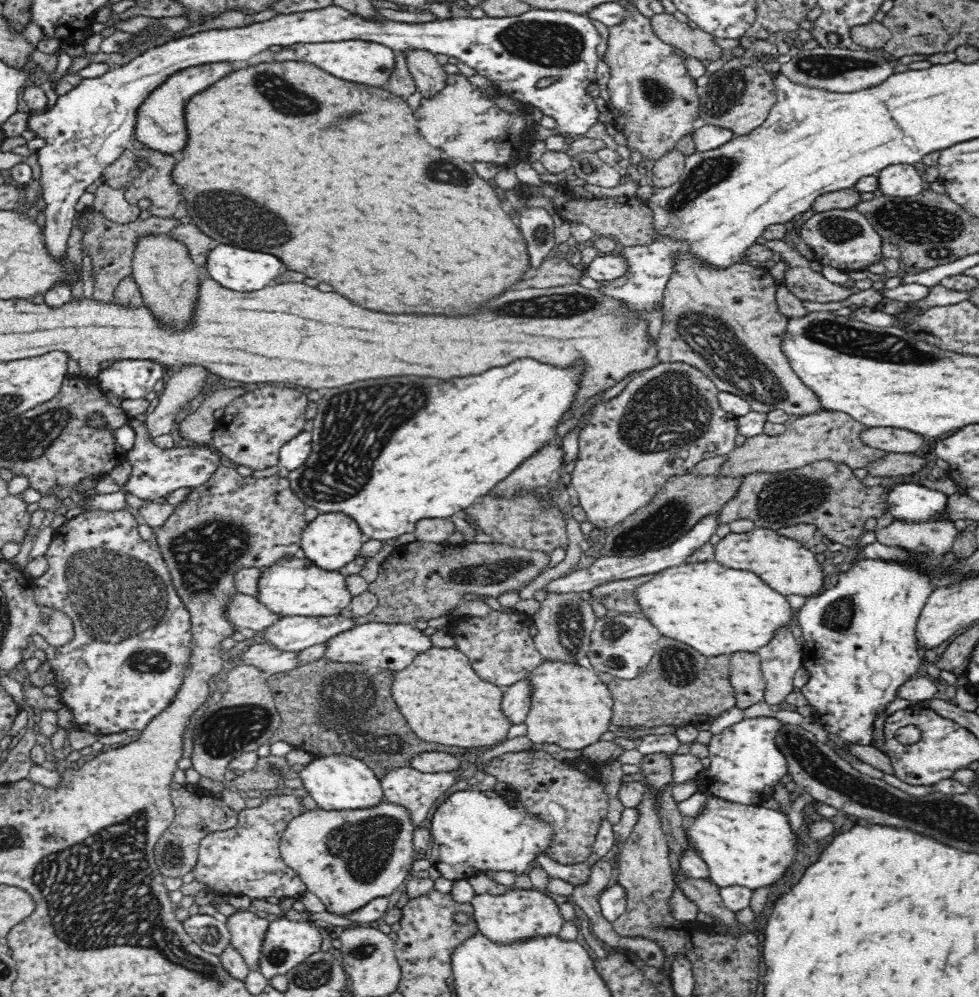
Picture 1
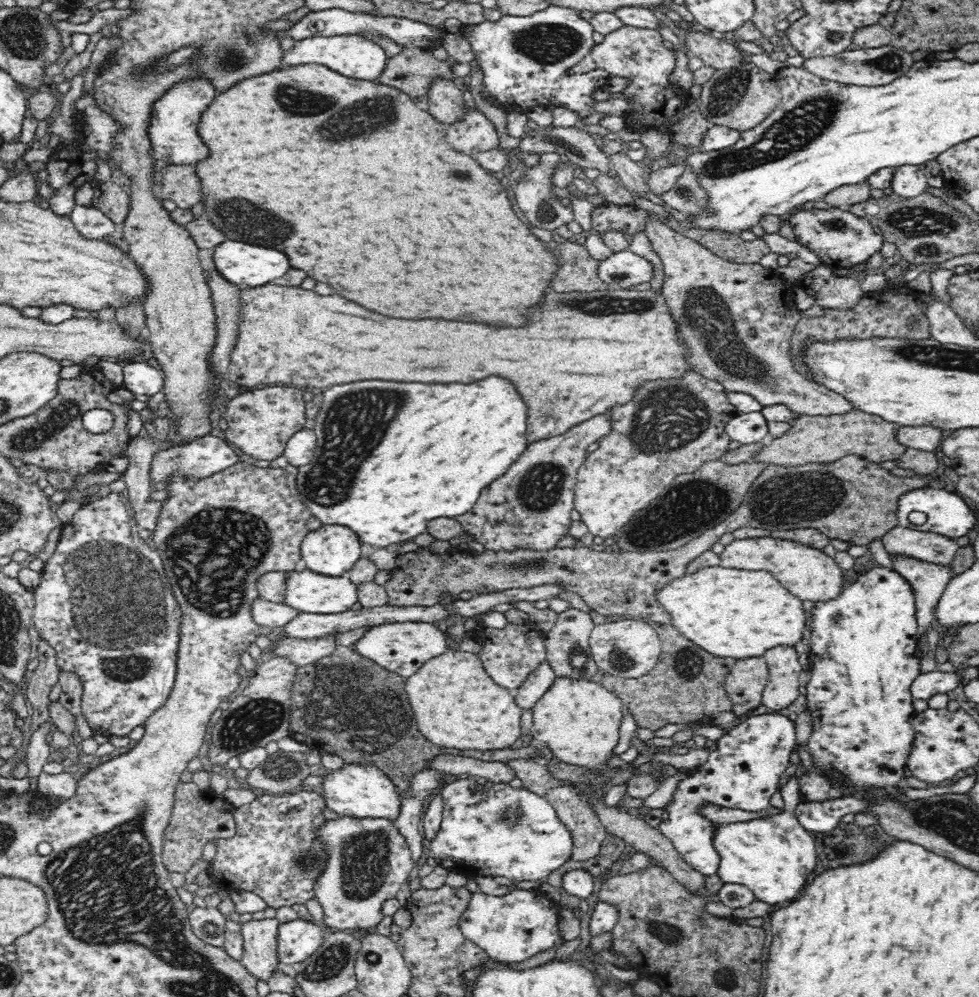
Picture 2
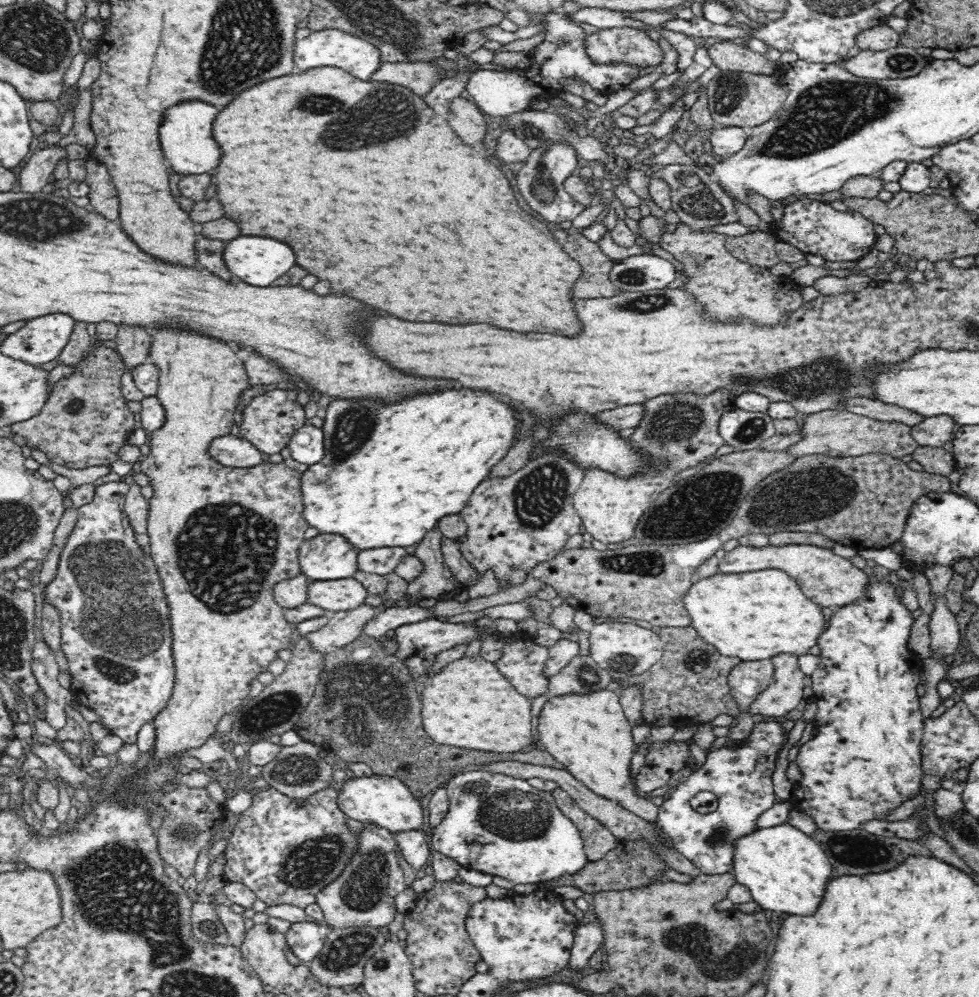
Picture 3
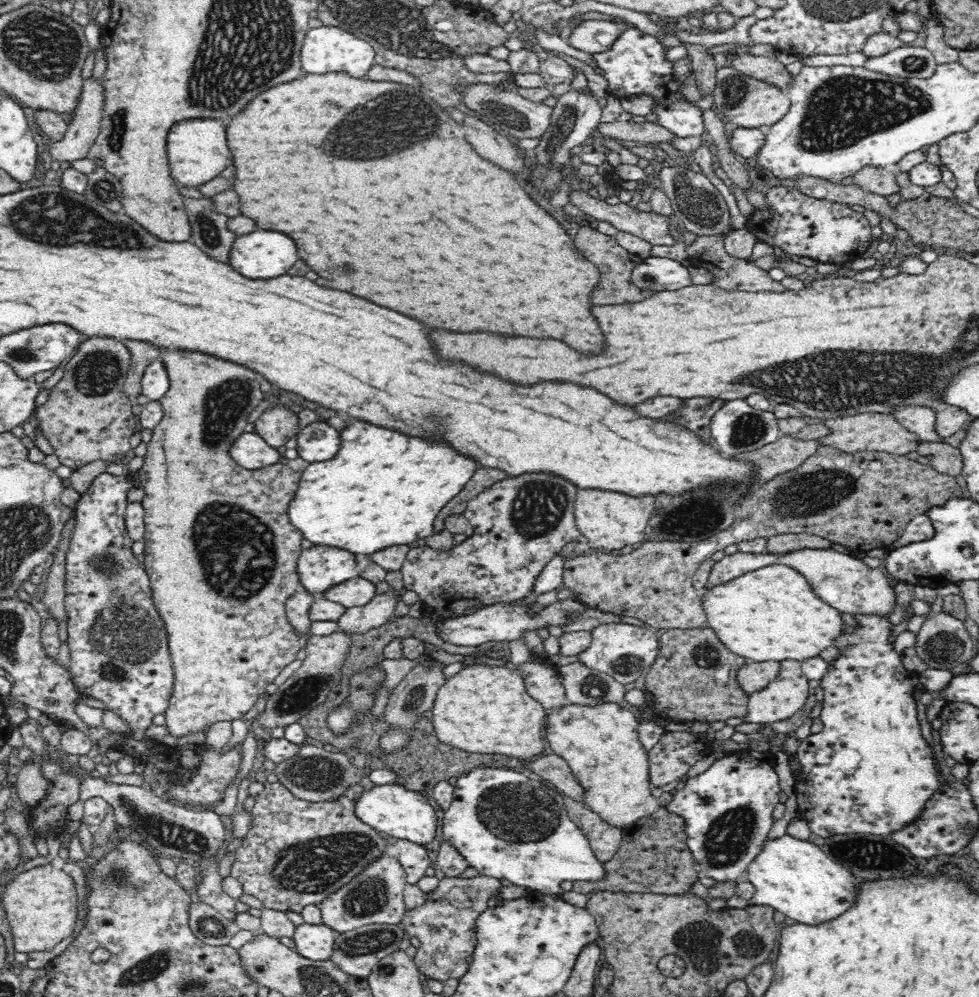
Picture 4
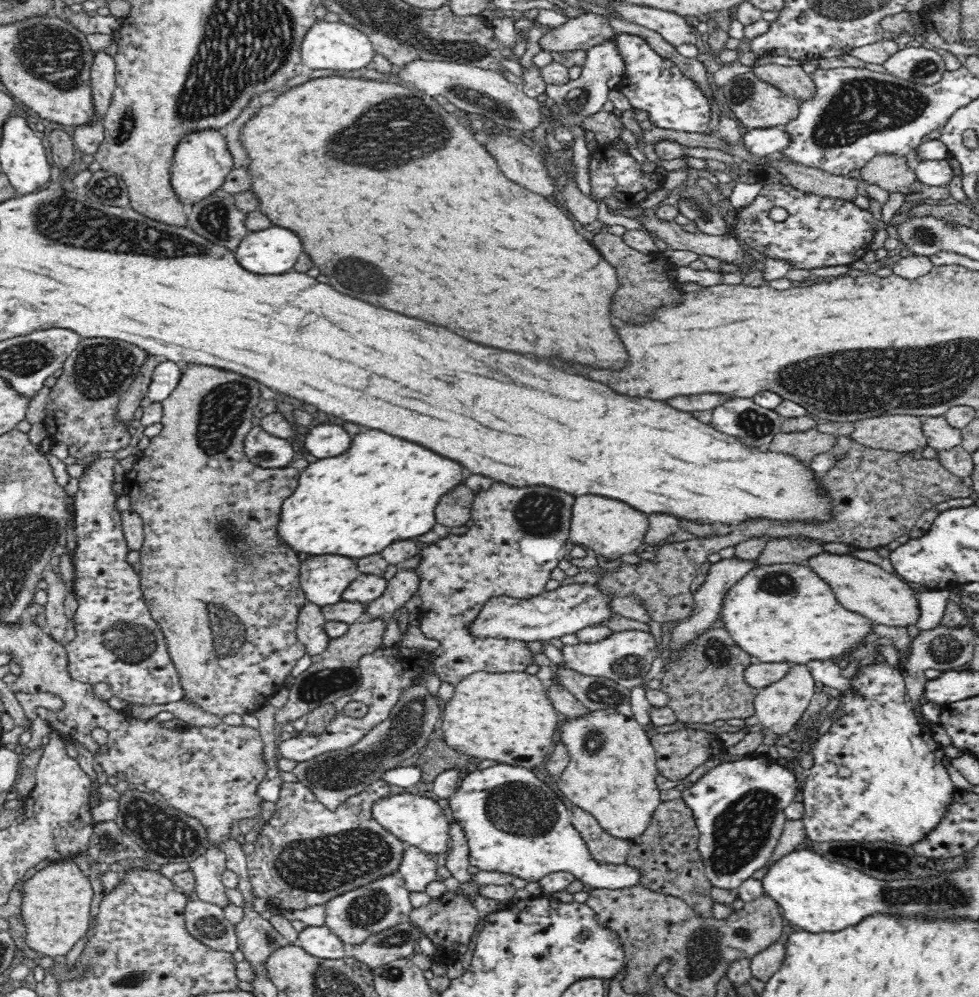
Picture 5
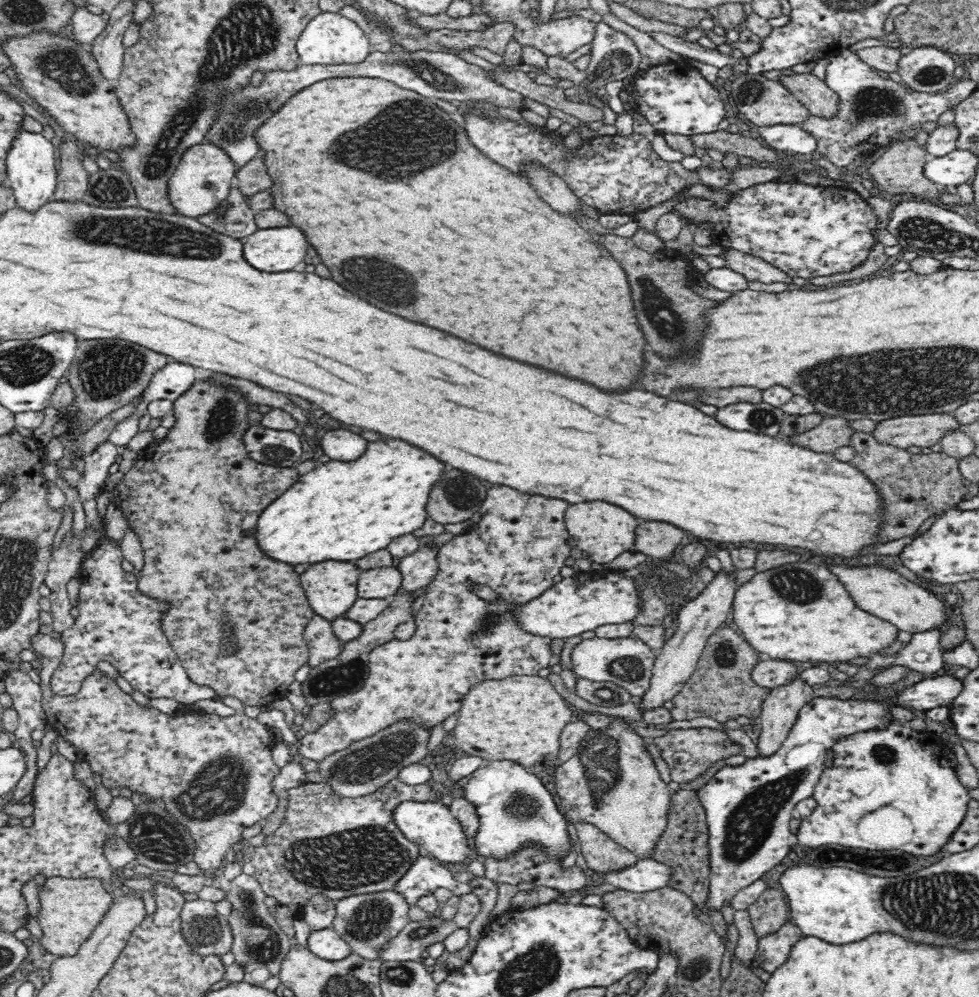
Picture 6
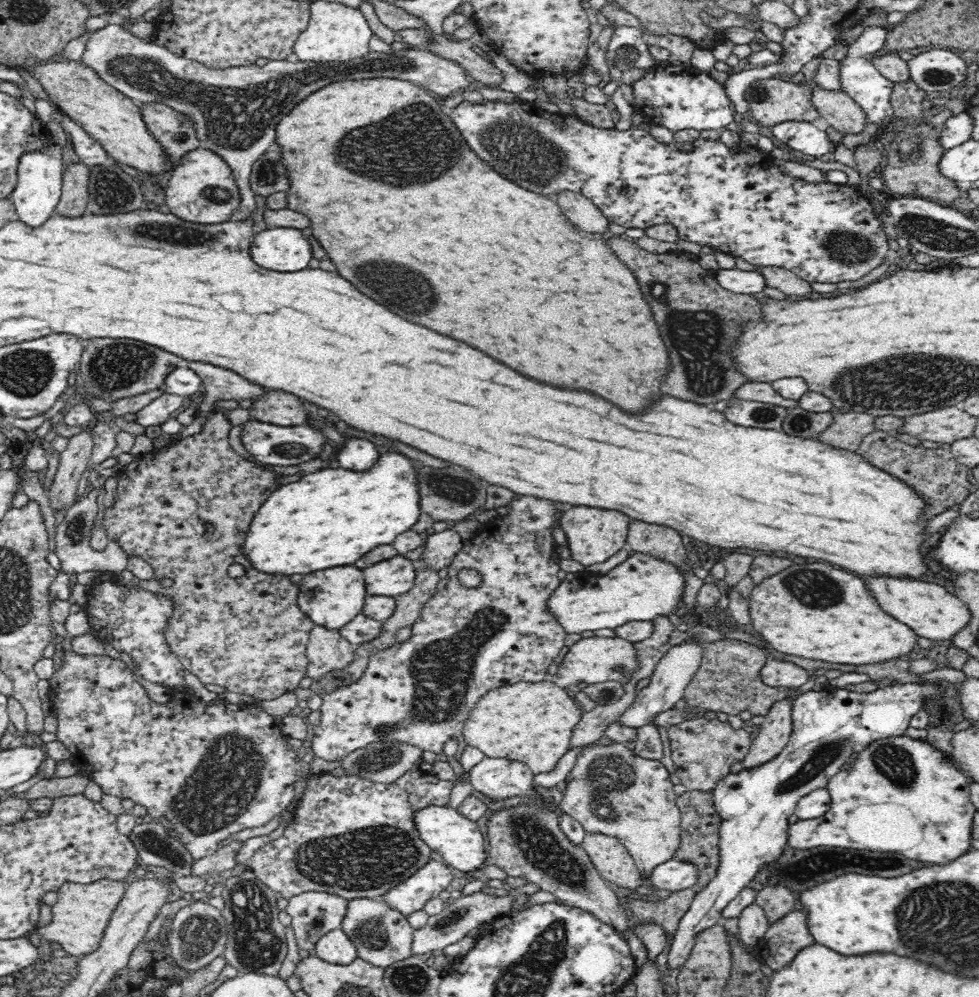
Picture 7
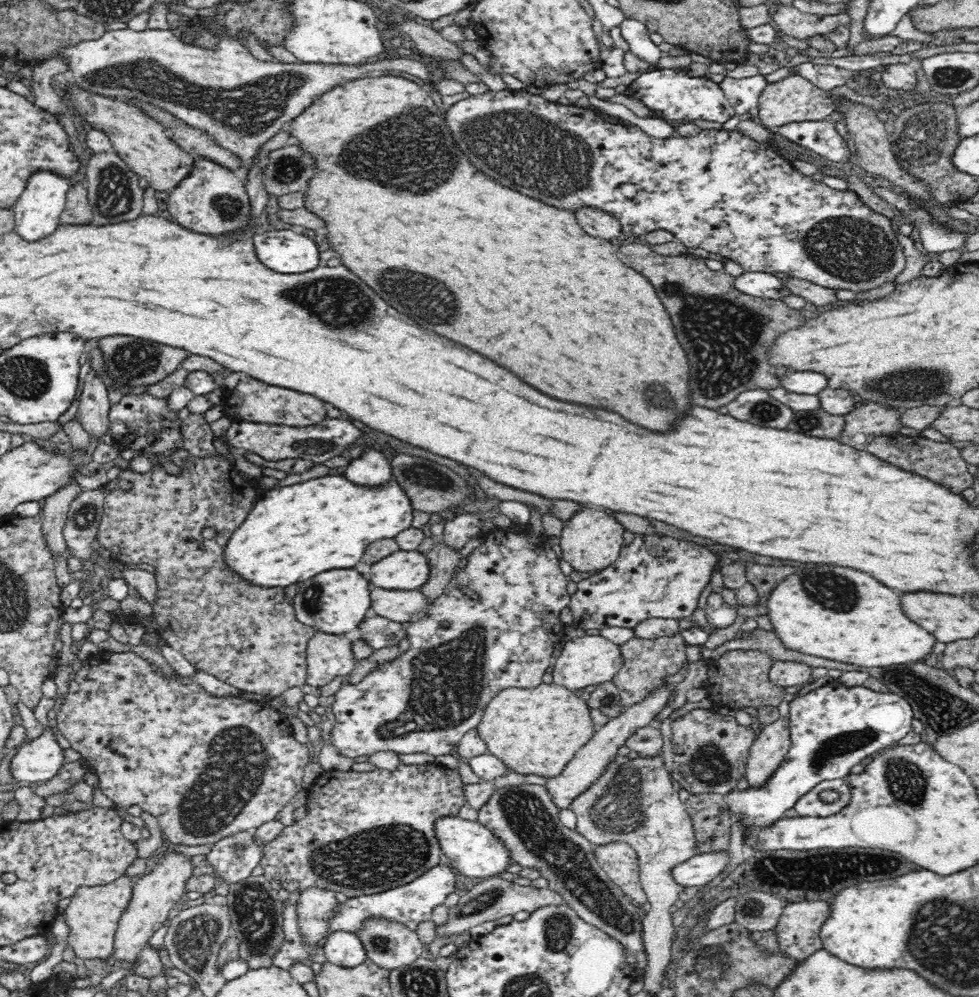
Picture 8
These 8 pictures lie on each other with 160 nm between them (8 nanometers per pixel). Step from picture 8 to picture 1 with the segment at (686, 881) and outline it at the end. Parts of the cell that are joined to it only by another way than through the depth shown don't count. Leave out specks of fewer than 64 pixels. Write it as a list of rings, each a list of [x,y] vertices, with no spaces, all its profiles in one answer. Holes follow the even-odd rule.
[[[473,786],[458,791],[436,807],[429,817],[432,837],[431,865],[446,880],[464,881],[485,871],[526,874],[536,854],[546,854],[554,843],[550,824],[534,817],[524,807],[512,808],[497,791],[478,791]]]

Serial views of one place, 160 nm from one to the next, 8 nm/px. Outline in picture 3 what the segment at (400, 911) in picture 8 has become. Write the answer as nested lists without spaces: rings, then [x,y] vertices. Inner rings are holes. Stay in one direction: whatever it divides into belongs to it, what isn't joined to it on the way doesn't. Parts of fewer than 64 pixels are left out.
[[[404,830],[404,832],[396,832],[394,837],[398,841],[402,857],[416,872],[428,864],[428,858],[433,851],[428,847],[422,831]]]

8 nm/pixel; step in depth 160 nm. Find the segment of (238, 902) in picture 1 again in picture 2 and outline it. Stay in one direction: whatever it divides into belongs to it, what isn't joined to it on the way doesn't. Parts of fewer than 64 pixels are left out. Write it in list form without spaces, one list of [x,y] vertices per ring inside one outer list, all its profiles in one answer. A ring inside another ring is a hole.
[[[276,919],[240,922],[243,955],[241,963],[256,979],[268,981],[278,968],[276,936],[281,923]]]

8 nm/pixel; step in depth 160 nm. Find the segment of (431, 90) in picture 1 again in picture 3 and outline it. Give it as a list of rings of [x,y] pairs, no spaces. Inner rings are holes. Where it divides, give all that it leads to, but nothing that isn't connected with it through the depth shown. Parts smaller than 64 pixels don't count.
[[[460,95],[451,98],[445,116],[452,130],[466,144],[472,144],[477,148],[481,147],[482,138],[486,136],[486,122],[476,103]]]

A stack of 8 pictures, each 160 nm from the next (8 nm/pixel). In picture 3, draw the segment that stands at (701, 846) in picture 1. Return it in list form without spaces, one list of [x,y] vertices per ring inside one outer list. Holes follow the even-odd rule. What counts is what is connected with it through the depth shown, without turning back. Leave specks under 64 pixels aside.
[[[787,822],[770,828],[756,828],[742,834],[733,843],[733,868],[731,873],[737,884],[746,886],[762,909],[788,913],[788,915],[812,915],[819,908],[826,878],[830,878],[832,864],[822,848],[805,832]]]

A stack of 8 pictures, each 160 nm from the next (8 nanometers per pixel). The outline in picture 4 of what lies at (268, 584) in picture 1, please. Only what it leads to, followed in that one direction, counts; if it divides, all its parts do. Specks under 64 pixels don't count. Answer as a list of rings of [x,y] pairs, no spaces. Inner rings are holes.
[[[358,576],[322,592],[319,597],[346,608],[362,606],[374,598],[375,584]]]

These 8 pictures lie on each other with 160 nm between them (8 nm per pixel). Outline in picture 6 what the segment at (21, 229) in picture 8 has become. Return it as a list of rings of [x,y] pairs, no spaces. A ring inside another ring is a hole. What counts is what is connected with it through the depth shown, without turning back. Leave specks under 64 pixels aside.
[[[18,130],[16,138],[10,144],[6,158],[6,172],[17,205],[28,212],[38,210],[38,206],[51,200],[56,188],[56,152],[50,141],[41,133]]]

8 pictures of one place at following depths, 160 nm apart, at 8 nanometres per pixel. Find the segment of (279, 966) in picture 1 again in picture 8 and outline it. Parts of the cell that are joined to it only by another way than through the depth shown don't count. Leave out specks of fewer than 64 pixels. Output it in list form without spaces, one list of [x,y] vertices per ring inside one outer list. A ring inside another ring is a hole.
[[[350,931],[330,932],[321,948],[327,962],[336,966],[358,966],[367,959],[362,941]]]

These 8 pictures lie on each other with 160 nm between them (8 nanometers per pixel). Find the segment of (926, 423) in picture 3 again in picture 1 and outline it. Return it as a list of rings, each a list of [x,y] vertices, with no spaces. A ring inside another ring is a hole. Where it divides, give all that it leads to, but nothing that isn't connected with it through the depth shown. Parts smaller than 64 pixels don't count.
[[[868,427],[859,436],[864,445],[887,453],[916,452],[927,439],[905,429],[890,429],[889,427]]]

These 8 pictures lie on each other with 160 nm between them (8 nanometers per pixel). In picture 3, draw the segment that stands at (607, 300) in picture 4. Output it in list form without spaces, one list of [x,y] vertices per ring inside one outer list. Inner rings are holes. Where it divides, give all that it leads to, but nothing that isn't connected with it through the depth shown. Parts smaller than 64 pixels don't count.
[[[571,231],[562,249],[582,267],[582,274],[572,286],[576,298],[610,298],[621,291],[608,279],[615,261],[605,256],[596,242],[587,240],[582,233]]]

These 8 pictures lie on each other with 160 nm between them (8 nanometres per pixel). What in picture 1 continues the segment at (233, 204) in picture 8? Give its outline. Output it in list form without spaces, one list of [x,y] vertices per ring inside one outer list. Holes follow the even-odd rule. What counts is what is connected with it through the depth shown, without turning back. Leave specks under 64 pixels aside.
[[[206,62],[198,66],[188,66],[184,70],[178,70],[170,74],[158,88],[148,94],[148,98],[136,112],[136,126],[134,128],[134,137],[148,148],[158,150],[163,154],[172,154],[178,152],[180,148],[186,146],[186,126],[184,126],[184,106],[190,96],[196,92],[206,90],[220,78],[224,78],[232,72],[232,62]]]

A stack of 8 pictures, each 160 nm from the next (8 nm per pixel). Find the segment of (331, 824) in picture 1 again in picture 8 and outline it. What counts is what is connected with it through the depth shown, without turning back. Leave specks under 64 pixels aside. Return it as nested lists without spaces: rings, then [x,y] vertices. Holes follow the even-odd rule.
[[[369,917],[354,934],[362,941],[367,958],[387,971],[412,964],[426,947],[416,931],[380,917]]]

